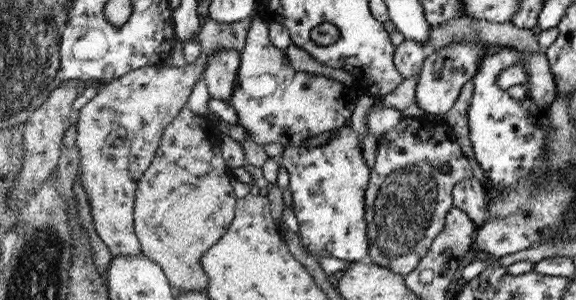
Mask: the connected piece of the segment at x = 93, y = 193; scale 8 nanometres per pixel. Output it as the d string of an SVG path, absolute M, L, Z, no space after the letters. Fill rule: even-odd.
M251 19L228 24L207 21L198 33L201 54L194 63L187 62L185 66L179 67L169 67L164 64L136 69L114 81L105 83L98 93L77 111L74 124L77 130L75 145L79 148L80 157L78 177L81 178L81 184L91 204L93 227L114 257L142 253L142 247L134 229L135 193L139 180L155 157L166 125L169 125L179 115L191 91L195 88L195 84L204 77L205 65L209 57L215 56L215 53L223 49L235 49L240 52L246 43Z

